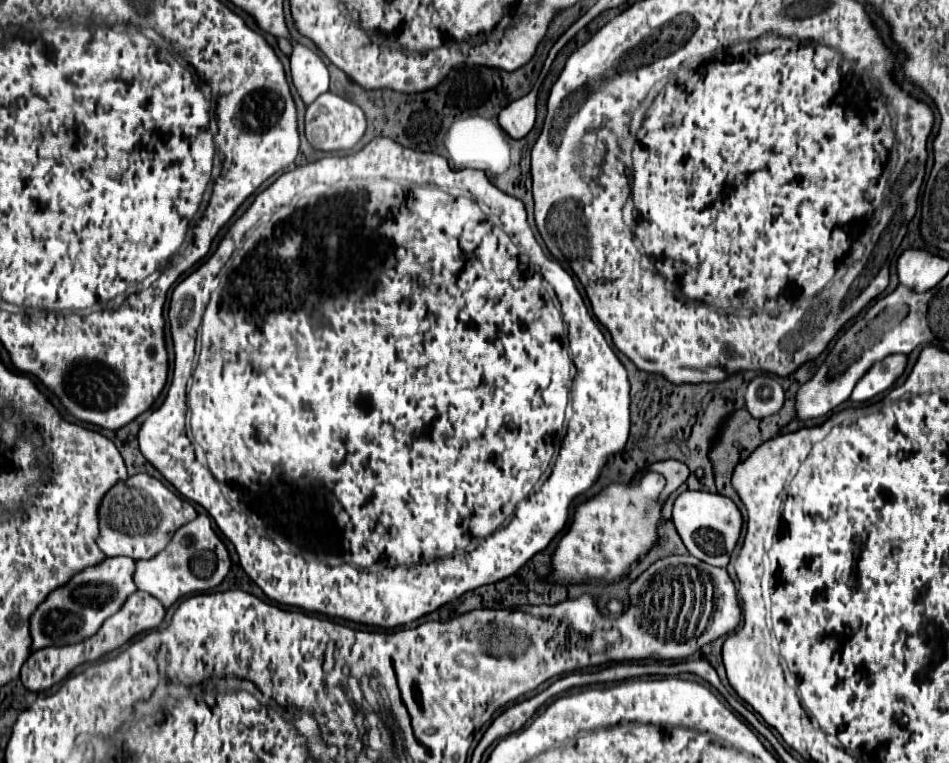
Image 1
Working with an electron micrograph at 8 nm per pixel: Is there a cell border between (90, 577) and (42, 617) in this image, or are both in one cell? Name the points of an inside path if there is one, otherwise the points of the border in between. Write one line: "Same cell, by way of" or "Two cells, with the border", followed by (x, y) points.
Same cell, by way of (70, 588)

